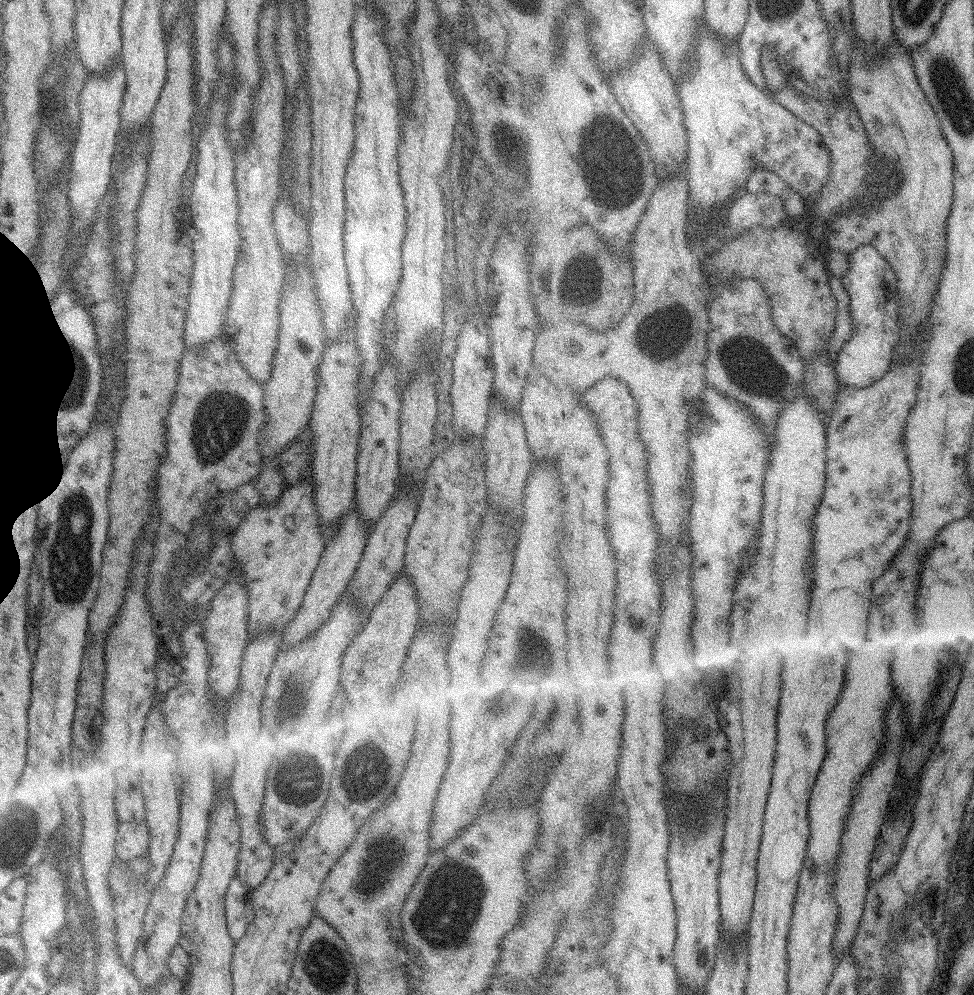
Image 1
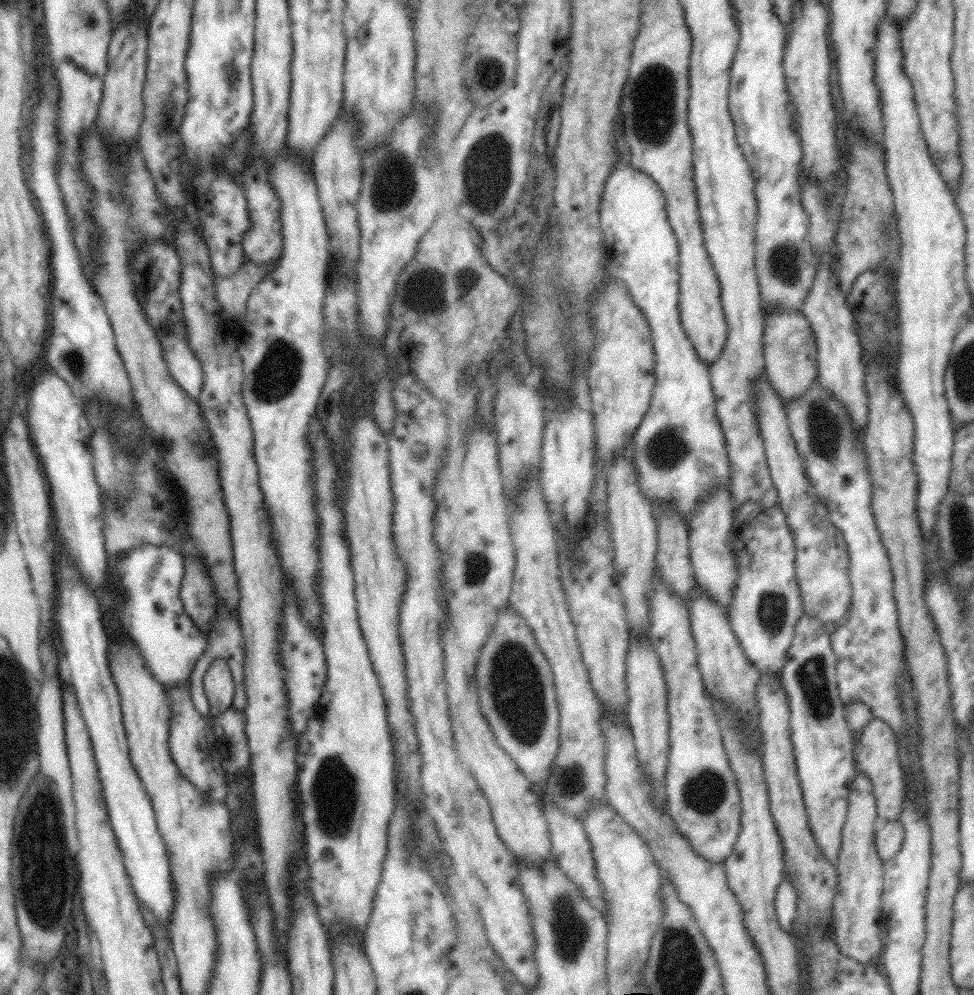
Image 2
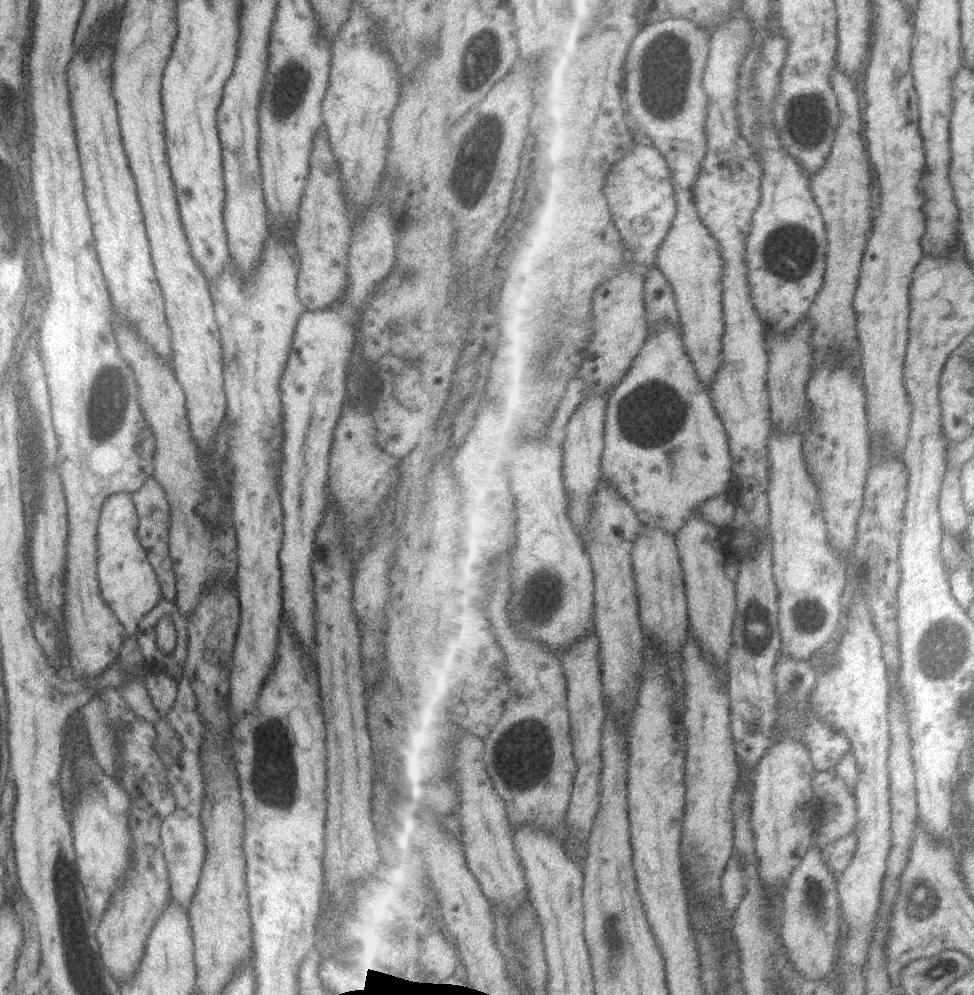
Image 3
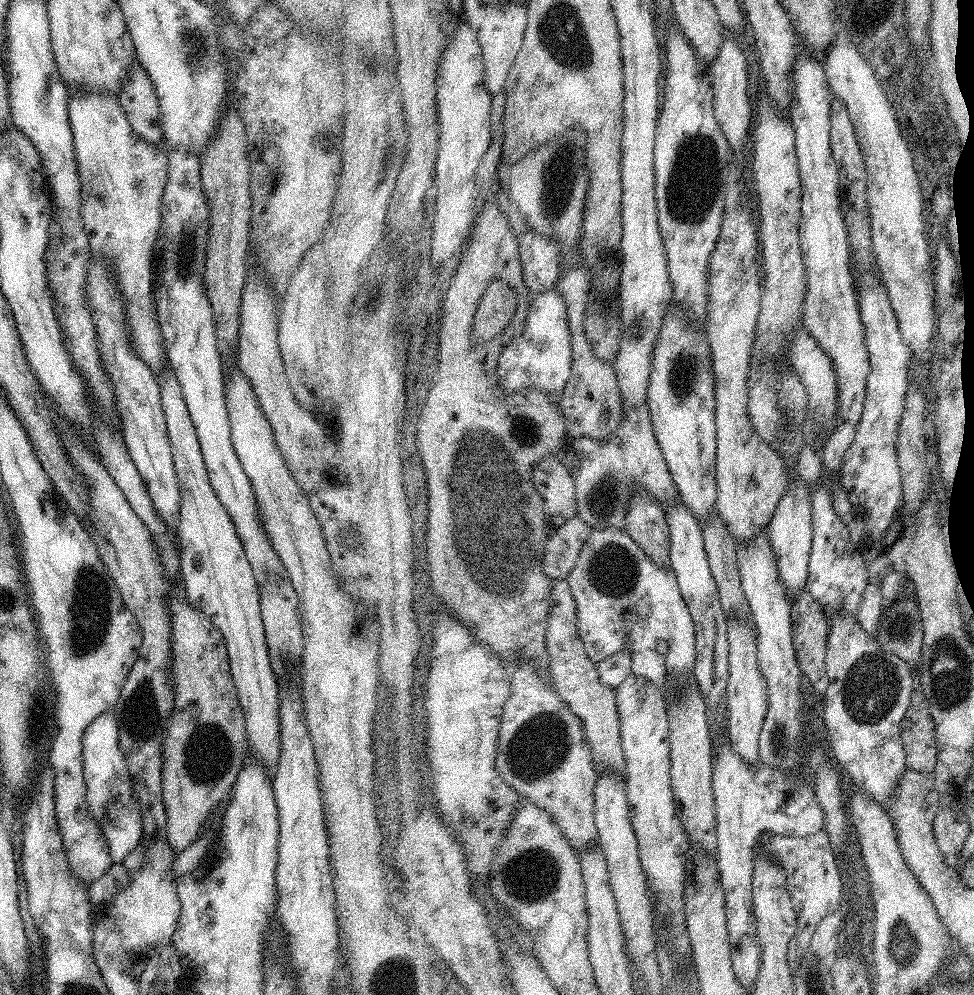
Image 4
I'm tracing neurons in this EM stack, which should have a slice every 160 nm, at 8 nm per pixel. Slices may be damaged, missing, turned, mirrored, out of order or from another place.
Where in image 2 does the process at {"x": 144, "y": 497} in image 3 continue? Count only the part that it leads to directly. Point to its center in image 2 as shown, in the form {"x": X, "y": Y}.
{"x": 197, "y": 596}

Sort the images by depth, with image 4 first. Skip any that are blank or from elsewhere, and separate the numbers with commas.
4, 3, 2, 1

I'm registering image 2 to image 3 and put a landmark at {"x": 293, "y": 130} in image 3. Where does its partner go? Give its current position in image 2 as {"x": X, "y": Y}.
{"x": 309, "y": 162}

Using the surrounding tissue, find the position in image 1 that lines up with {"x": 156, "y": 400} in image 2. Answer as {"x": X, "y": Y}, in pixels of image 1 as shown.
{"x": 897, "y": 399}

